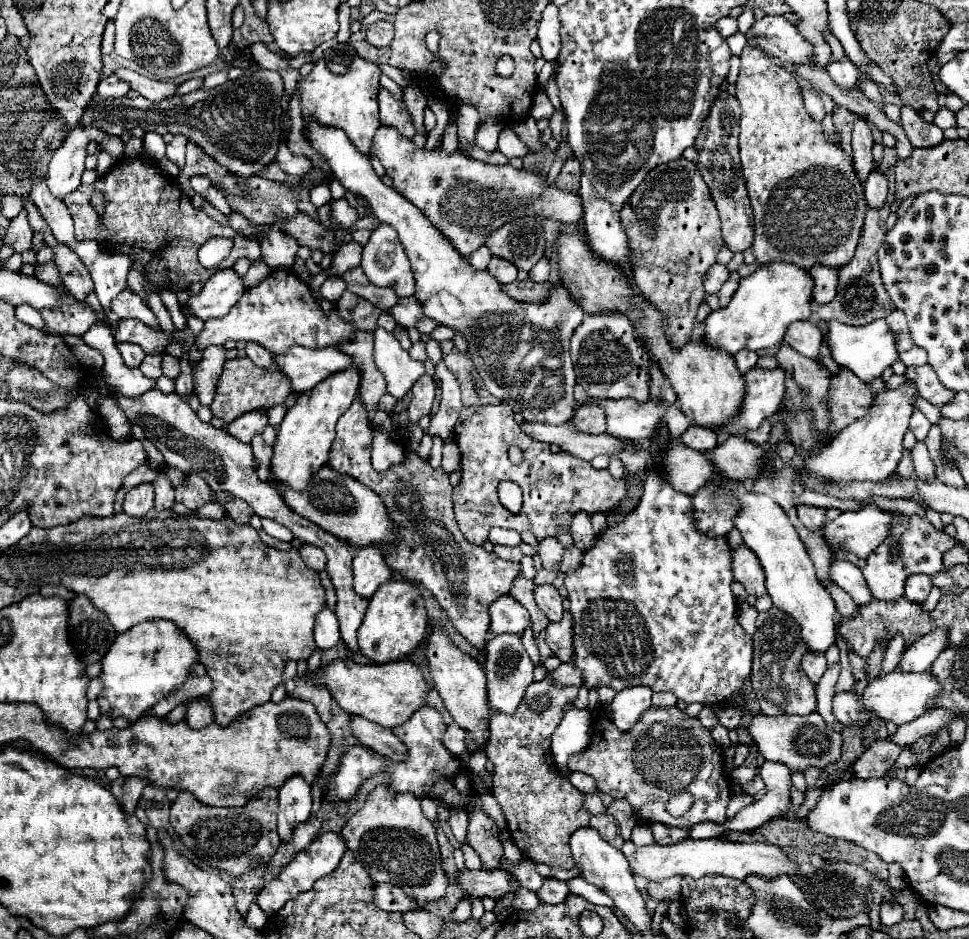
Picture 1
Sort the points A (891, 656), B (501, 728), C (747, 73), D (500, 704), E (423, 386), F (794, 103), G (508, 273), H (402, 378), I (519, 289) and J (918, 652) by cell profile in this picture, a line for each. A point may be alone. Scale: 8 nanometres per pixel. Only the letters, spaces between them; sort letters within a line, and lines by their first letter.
A
B
C F
D
E
G
H
I
J

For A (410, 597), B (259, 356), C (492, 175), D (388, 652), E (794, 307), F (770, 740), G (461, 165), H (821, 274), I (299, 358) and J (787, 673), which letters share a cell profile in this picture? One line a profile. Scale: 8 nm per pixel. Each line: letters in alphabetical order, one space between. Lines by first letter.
A D
B
C G
E
F
H
I
J

